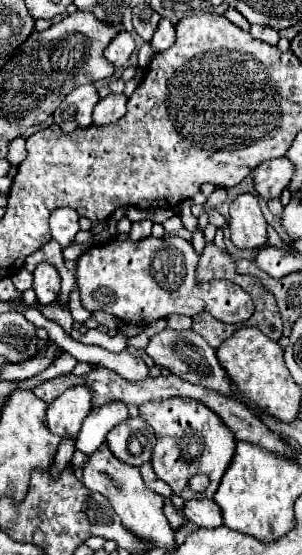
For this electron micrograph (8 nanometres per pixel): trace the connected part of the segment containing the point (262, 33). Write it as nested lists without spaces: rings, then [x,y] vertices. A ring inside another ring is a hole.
[[[253,24],[251,30],[249,30],[257,40],[263,40],[271,46],[277,46],[277,40],[279,40],[279,32],[273,30],[273,28],[261,28],[259,24]]]

